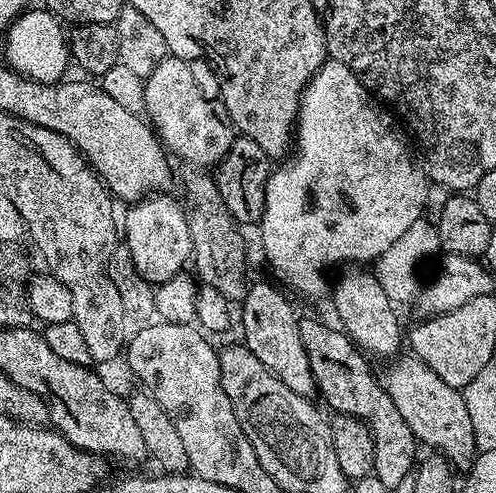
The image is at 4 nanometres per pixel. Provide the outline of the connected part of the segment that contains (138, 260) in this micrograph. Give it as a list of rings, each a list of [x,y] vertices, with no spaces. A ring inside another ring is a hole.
[[[156,192],[132,202],[123,217],[123,245],[129,248],[129,257],[133,260],[133,269],[138,278],[147,281],[153,287],[167,283],[175,275],[179,275],[190,264],[193,248],[191,247],[191,231],[189,230],[189,218],[182,202],[173,197],[167,197],[164,192]]]

